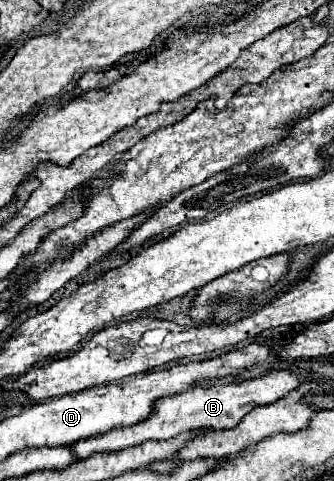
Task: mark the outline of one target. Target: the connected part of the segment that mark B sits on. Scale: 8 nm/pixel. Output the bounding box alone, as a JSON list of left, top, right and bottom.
[71,371,307,461]

